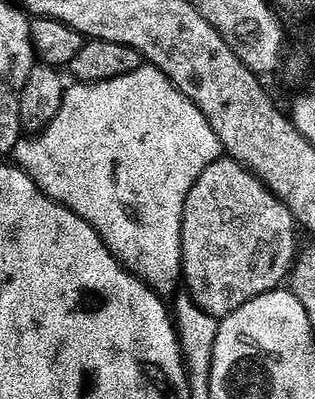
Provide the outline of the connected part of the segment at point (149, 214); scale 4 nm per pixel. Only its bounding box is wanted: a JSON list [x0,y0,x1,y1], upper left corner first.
[23,67,221,299]

